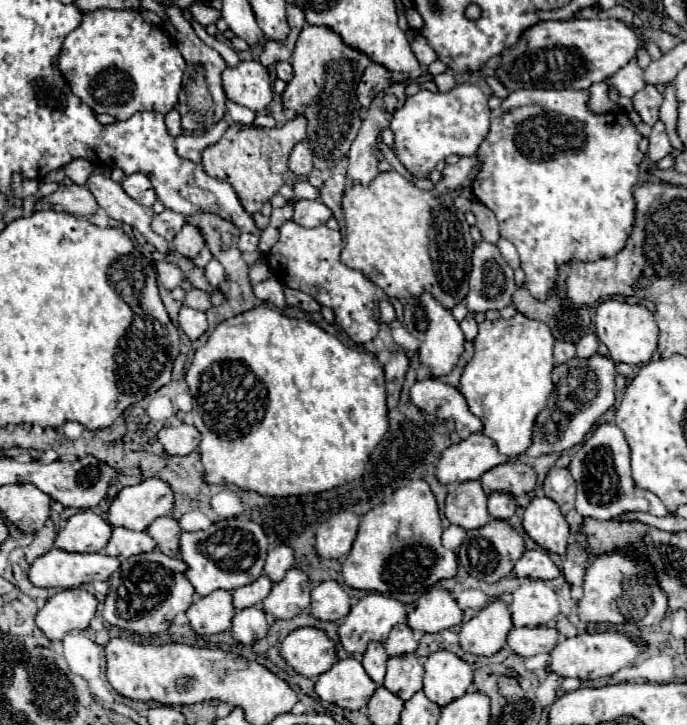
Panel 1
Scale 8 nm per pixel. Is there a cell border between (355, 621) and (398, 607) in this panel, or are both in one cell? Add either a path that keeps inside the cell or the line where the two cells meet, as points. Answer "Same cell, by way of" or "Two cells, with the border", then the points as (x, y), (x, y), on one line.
Same cell, by way of (376, 614)

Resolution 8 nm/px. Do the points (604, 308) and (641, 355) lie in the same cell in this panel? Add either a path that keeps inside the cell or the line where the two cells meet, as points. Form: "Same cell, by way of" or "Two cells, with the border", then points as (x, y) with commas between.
Same cell, by way of (618, 313)

